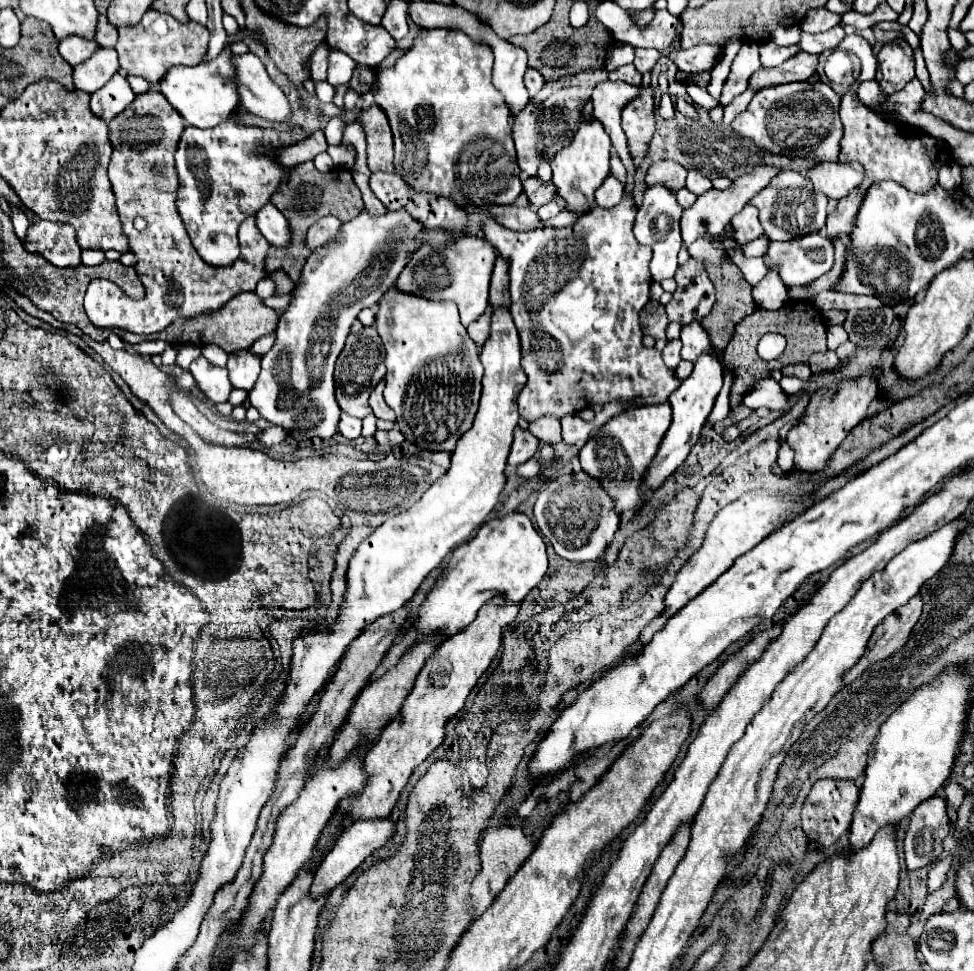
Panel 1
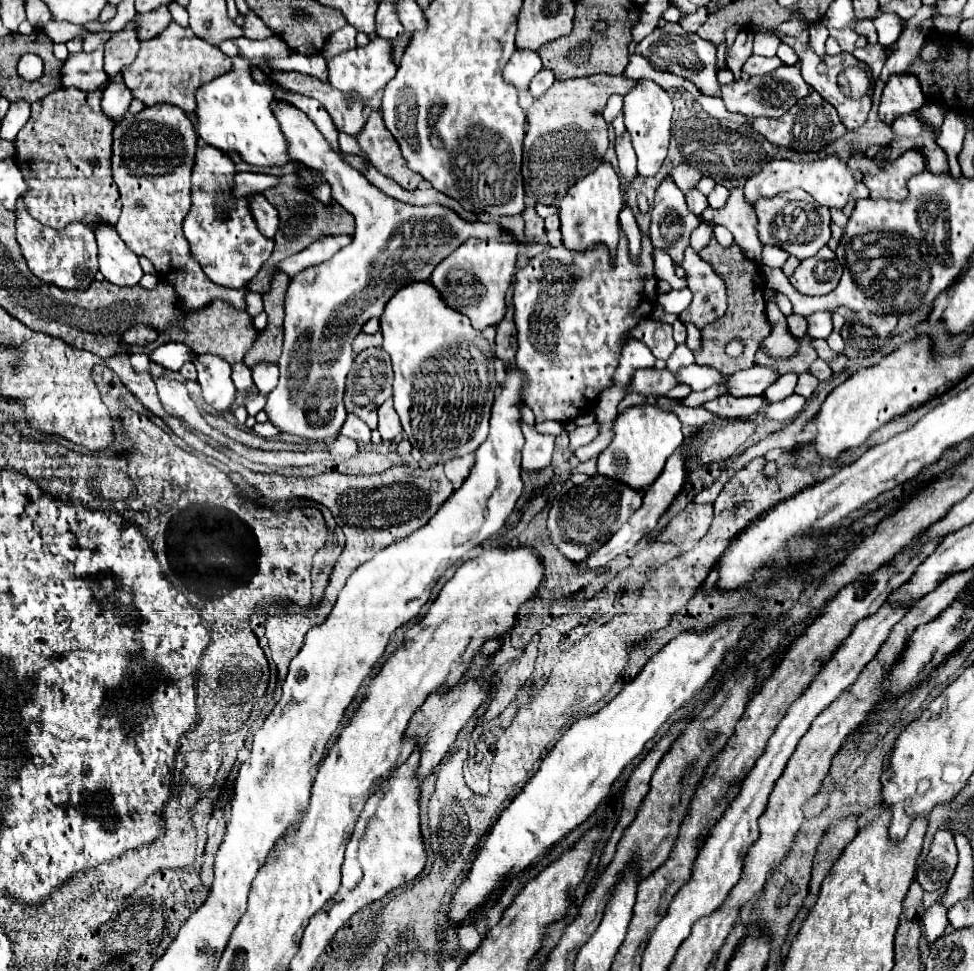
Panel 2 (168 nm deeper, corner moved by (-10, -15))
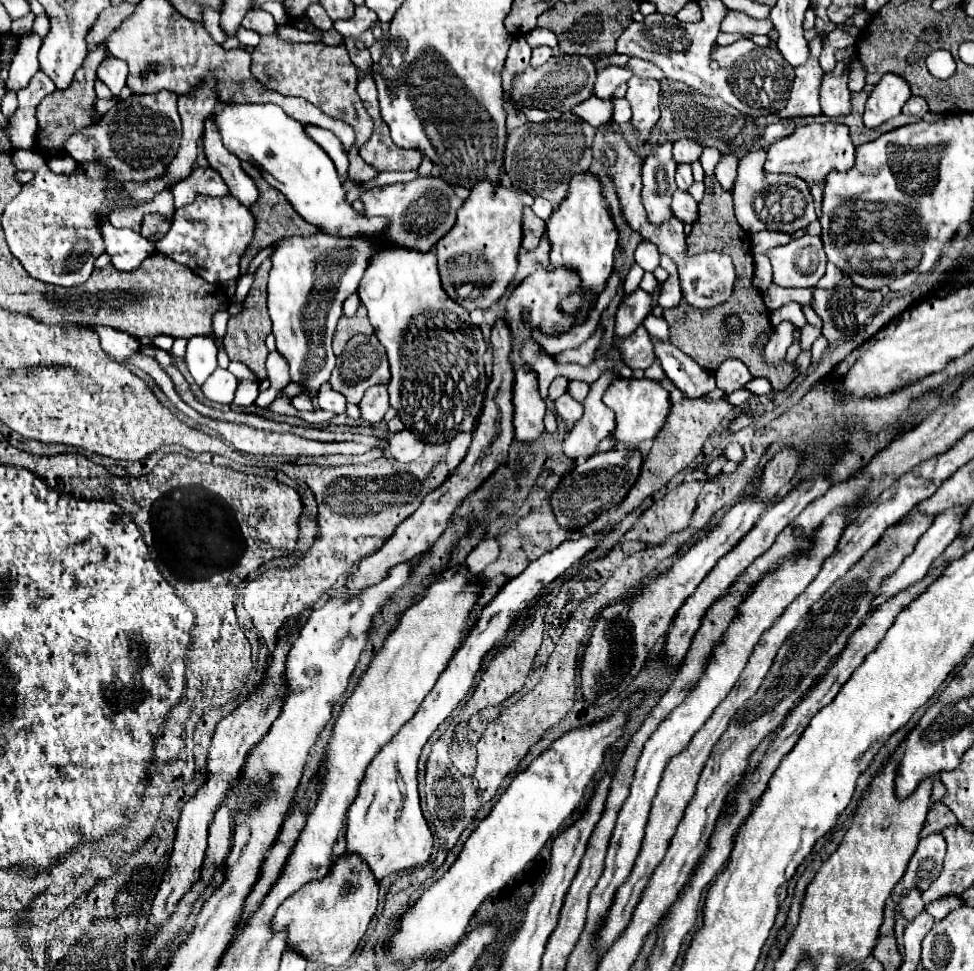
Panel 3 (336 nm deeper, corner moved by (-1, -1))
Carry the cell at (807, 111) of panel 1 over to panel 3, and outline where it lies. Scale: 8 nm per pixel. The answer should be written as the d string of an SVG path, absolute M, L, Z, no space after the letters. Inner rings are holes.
M816 17L814 29L816 29L818 35L812 41L808 41L810 59L804 65L796 67L796 79L794 79L794 87L792 87L792 97L790 97L788 105L778 113L784 119L822 115L822 109L820 109L820 77L822 77L822 69L818 65L818 57L820 57L820 51L822 51L822 37L828 35L830 31L834 31L836 25Z

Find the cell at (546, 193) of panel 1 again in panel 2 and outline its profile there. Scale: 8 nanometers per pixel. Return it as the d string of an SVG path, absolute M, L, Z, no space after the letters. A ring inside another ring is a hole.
M529 205L525 207L523 211L523 219L525 219L525 235L527 235L527 241L533 241L533 239L539 239L543 237L543 219L537 215L535 207Z

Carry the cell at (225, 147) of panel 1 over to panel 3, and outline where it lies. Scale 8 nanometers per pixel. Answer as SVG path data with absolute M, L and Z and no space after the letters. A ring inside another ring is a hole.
M232 195L226 199L216 197L196 197L192 205L178 209L170 231L156 243L156 249L170 259L186 265L196 275L212 285L224 285L226 281L236 281L240 277L240 257L254 237L254 217L240 205Z

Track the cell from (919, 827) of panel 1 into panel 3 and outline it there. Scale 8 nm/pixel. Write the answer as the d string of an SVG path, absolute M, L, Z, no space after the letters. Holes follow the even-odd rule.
M932 833L920 839L918 849L912 855L908 869L900 881L902 897L906 897L912 889L924 891L930 887L930 883L940 875L944 853L946 853L946 841L940 833Z

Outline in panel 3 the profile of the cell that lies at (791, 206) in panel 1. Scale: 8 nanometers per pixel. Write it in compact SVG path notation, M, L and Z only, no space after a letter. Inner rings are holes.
M756 149L746 153L738 163L738 175L732 187L734 197L734 213L740 221L740 227L750 235L768 229L768 231L784 231L794 233L796 229L808 227L814 219L814 199L810 195L808 183L790 173L766 173L764 171L764 149Z

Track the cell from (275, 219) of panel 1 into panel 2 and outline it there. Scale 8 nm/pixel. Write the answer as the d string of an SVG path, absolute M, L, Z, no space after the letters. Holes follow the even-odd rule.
M255 195L251 199L251 213L257 221L257 227L259 231L267 237L267 239L273 239L273 235L277 233L277 227L279 227L279 215L277 215L277 209L263 199L263 195Z

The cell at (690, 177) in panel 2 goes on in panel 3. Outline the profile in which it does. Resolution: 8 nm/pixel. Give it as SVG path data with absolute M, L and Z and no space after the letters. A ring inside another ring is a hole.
M678 139L674 143L674 161L676 163L694 163L700 159L702 145L694 139Z

